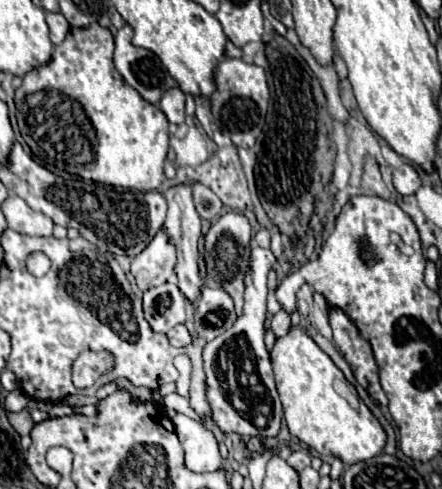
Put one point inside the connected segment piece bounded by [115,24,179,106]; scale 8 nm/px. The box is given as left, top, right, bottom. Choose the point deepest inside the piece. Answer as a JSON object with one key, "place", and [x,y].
{"place":[141,69]}

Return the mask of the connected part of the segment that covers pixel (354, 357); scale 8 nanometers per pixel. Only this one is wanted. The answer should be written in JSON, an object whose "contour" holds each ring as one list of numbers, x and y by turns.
{"contour":[[329,308,329,324,333,328,333,342,339,354,351,366,357,382,369,392,369,396,375,402,379,402,381,406,387,406,387,396,379,384,377,364,373,358,371,344,359,334,351,318,339,308]]}

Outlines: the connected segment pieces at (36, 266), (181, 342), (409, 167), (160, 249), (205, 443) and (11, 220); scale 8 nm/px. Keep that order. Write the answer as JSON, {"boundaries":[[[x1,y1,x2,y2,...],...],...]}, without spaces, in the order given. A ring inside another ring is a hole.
{"boundaries":[[[31,252,27,256,25,264,27,264,27,272,33,276,45,276,49,272,49,266,51,266,49,258,43,252]],[[177,324,177,326,173,326,169,332,167,332,167,338,169,338,169,342,173,344,173,346,187,346,187,344,191,344,193,340,191,340,191,334,187,332,187,328,183,326,183,324]],[[403,164,393,172,393,184,395,184,395,190,399,194,409,196,409,194,415,194,419,190,421,176,413,164]],[[161,228,149,242,149,246,133,258,131,272,137,280,137,286,141,290,147,290,171,280,175,264,177,264,175,246,165,228]],[[185,414,173,418,177,436,185,450,185,464,193,472,215,472,221,468,221,454,213,432,199,420]],[[9,194,1,204,1,210,7,218,7,224,21,234,29,236,51,236,53,220,41,212,35,212,23,198,17,194]]]}

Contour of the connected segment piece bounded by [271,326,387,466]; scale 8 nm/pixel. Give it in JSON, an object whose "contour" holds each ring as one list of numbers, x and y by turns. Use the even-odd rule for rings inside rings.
{"contour":[[291,326,281,338,275,338,271,348,271,364,275,384,283,402,285,422,289,432,319,454,345,458,347,466,369,460,385,448,385,432,371,410,357,396,357,390,345,380,333,360,313,342,303,326]]}

